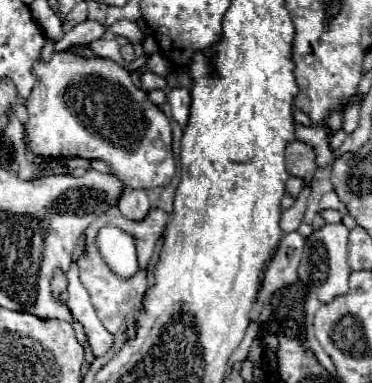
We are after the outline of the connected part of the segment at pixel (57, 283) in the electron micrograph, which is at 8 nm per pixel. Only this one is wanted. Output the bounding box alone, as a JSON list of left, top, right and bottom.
[52,269,68,299]

